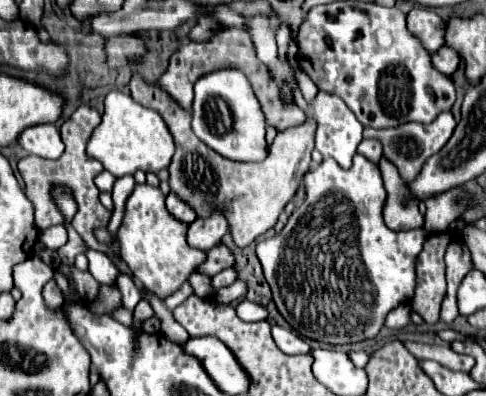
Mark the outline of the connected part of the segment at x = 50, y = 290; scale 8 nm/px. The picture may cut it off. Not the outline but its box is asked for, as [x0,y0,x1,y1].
[42,280,64,310]

